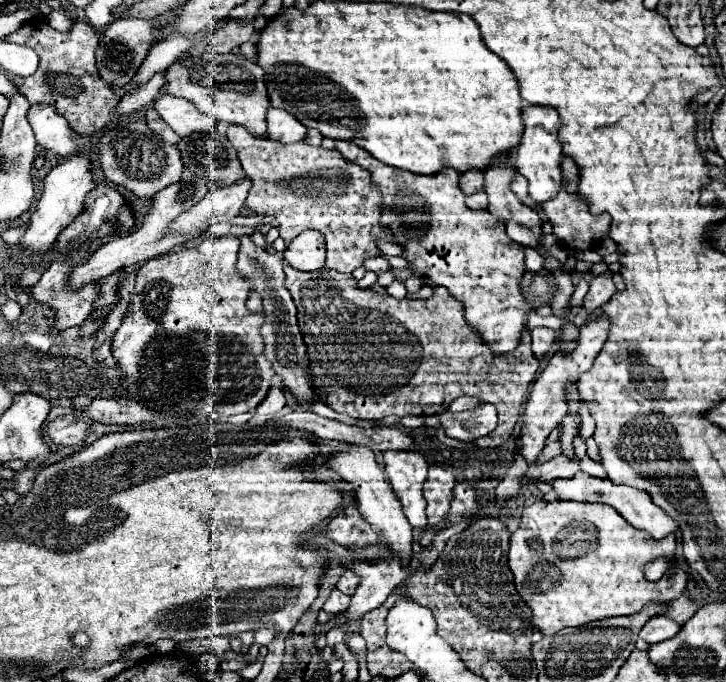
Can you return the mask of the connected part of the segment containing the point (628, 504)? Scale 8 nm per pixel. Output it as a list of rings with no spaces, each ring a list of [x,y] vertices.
[[[577,472],[573,478],[567,480],[553,480],[553,490],[559,492],[561,500],[575,500],[575,502],[601,502],[601,504],[609,504],[613,506],[633,528],[641,528],[645,532],[649,532],[655,540],[661,540],[669,534],[677,534],[679,532],[679,524],[675,524],[673,518],[669,518],[665,512],[661,512],[659,506],[655,506],[649,498],[647,492],[641,492],[633,486],[627,484],[613,484],[611,480],[599,480],[599,478],[591,478],[585,472]]]

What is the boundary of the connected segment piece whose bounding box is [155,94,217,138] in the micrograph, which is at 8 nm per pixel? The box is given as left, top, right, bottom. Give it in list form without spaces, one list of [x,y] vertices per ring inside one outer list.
[[[165,94],[159,100],[155,100],[155,110],[181,138],[191,136],[193,132],[213,132],[217,128],[217,118],[199,112],[185,98]]]

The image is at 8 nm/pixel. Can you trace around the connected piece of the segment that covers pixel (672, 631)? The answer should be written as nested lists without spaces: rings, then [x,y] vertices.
[[[657,616],[657,618],[651,618],[651,620],[641,628],[639,638],[643,638],[643,640],[649,642],[649,644],[655,644],[655,642],[663,642],[663,640],[673,638],[679,630],[681,630],[681,624],[673,622],[673,620],[667,618],[667,616]]]

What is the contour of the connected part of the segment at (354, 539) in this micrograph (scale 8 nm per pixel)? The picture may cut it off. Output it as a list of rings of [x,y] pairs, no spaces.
[[[355,504],[343,508],[325,528],[325,536],[347,548],[365,548],[377,542],[375,530],[365,522]]]

